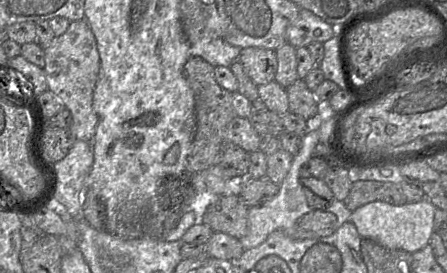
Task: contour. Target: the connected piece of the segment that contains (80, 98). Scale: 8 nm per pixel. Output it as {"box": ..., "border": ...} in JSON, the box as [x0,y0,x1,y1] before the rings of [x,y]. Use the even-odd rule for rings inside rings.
{"box":[44,19,100,142],"border":[[[85,19],[72,21],[67,30],[55,36],[44,49],[47,88],[57,95],[71,113],[69,130],[76,141],[92,142],[98,124],[93,108],[93,93],[100,71],[100,56],[95,36]]]}

